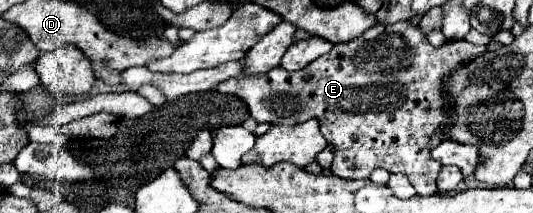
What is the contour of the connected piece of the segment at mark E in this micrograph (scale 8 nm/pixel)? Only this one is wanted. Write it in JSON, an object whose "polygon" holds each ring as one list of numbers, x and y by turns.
{"polygon":[[399,21,395,25,371,27,353,43,333,45,327,55,321,55,321,59,315,59,301,71,285,71,283,67,275,67,261,77,247,77,241,81,229,79,219,85,219,93,229,93,243,99,257,123,267,121,271,125,297,125,313,117,319,119,323,137,335,149,335,159,331,165,335,177,369,179,369,173,375,167,381,167,389,173,407,175,419,195,433,195,437,193,435,181,441,163,431,157,429,143,431,135,445,121,443,79,451,75,459,65,473,61,483,51,483,45,473,45,465,39,447,41,443,47,433,47,417,25]]}

